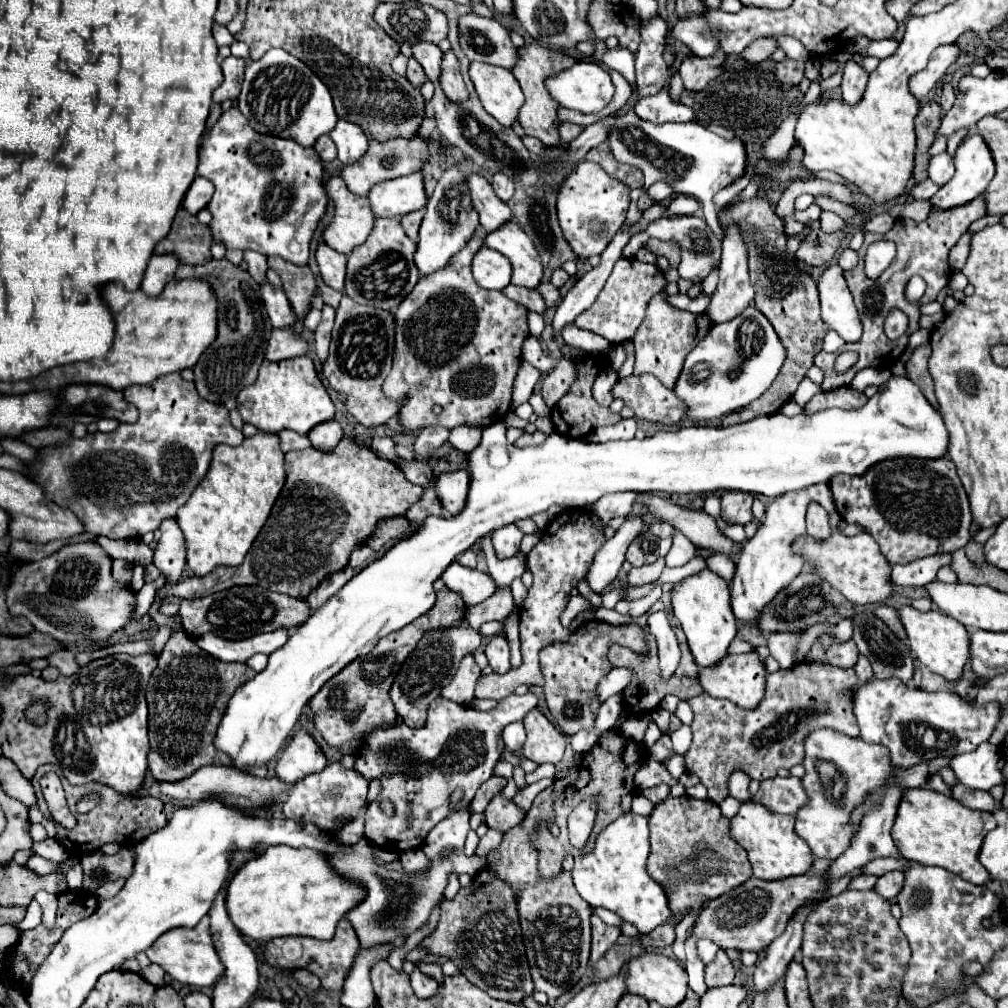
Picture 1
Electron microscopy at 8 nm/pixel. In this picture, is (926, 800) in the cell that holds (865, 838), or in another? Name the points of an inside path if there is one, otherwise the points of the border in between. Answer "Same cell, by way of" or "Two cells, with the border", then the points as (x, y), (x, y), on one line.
Two cells, with the border (901, 857), (898, 848), (894, 845), (891, 830), (894, 826), (905, 788)

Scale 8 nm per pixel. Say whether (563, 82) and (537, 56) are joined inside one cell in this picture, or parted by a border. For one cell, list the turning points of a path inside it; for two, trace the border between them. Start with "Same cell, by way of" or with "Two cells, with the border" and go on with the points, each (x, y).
Two cells, with the border (561, 106), (550, 95), (546, 81), (547, 78), (566, 71), (575, 62)

